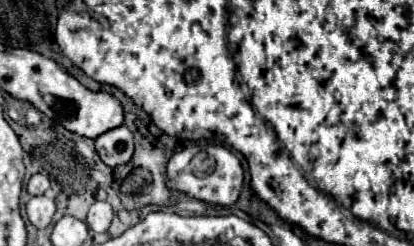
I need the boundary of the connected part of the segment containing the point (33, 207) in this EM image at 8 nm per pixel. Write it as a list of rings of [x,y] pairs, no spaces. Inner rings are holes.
[[[51,195],[31,197],[27,203],[27,219],[37,227],[45,229],[55,215],[55,199]]]

